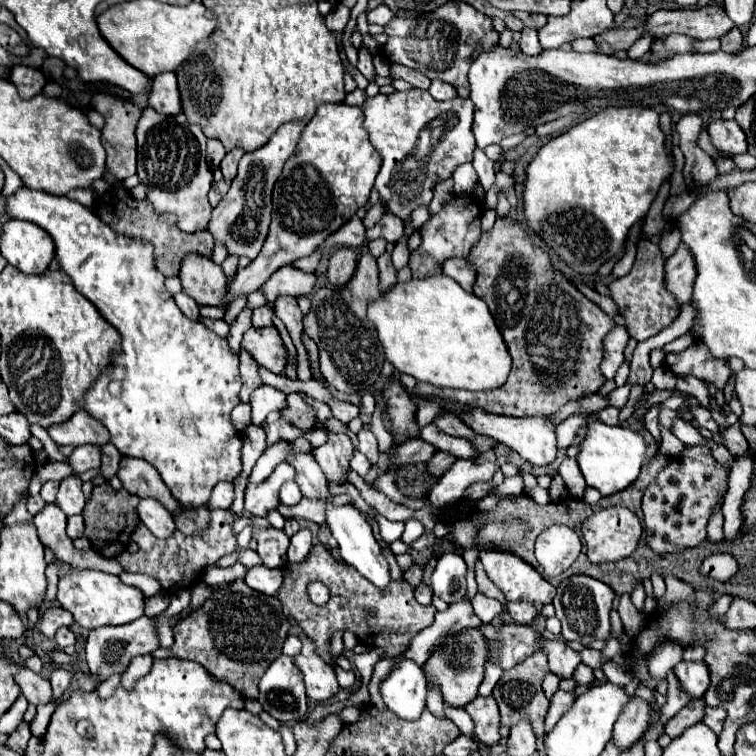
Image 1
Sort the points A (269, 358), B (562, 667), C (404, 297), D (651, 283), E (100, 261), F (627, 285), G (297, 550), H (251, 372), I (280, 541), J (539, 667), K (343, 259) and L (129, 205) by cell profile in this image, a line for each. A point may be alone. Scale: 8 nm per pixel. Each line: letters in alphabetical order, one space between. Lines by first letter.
A
B
C
D F
E
G
H
I
J
K
L

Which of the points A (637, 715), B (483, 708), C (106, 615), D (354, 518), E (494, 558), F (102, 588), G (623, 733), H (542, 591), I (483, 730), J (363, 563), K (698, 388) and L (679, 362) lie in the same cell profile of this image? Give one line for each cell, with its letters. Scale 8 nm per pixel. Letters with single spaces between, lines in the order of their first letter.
A G
B I
C F
D J
E H
K
L

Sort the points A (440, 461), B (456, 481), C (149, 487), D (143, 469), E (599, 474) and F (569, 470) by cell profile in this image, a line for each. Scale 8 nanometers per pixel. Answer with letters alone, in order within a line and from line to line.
A
B
C D
E
F

